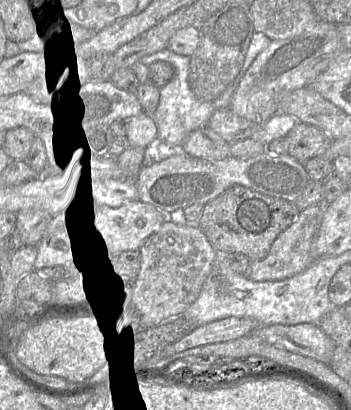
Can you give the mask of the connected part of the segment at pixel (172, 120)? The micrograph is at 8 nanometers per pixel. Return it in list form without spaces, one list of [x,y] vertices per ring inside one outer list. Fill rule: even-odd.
[[[165,48],[144,56],[140,60],[140,62],[146,66],[158,61],[170,63],[175,71],[172,80],[160,88],[159,104],[157,110],[153,114],[153,119],[158,128],[158,138],[155,143],[157,144],[160,158],[163,159],[178,151],[182,151],[181,144],[186,136],[194,130],[207,127],[207,123],[216,109],[229,108],[236,85],[233,81],[213,101],[201,101],[194,95],[189,85],[190,56],[180,55],[171,51],[169,48]]]

